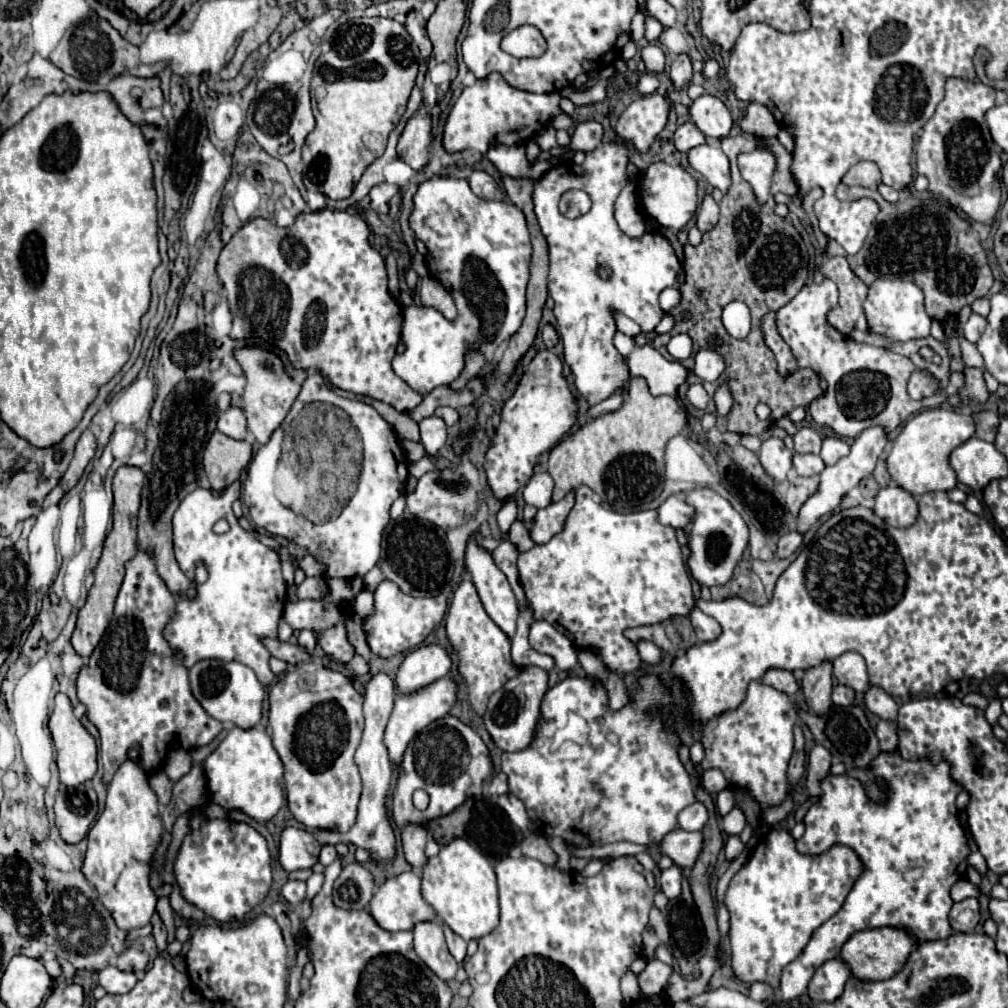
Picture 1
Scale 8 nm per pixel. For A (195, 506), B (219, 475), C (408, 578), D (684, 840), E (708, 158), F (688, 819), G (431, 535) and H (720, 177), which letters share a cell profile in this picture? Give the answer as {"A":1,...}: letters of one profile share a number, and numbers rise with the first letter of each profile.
{"A":1,"B":2,"C":3,"D":4,"E":5,"F":6,"G":3,"H":5}

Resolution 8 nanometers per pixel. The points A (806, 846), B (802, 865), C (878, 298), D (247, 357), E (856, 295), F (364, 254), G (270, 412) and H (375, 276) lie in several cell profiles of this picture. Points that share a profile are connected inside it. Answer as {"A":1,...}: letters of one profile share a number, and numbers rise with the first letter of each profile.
{"A":1,"B":2,"C":3,"D":4,"E":5,"F":6,"G":4,"H":6}

